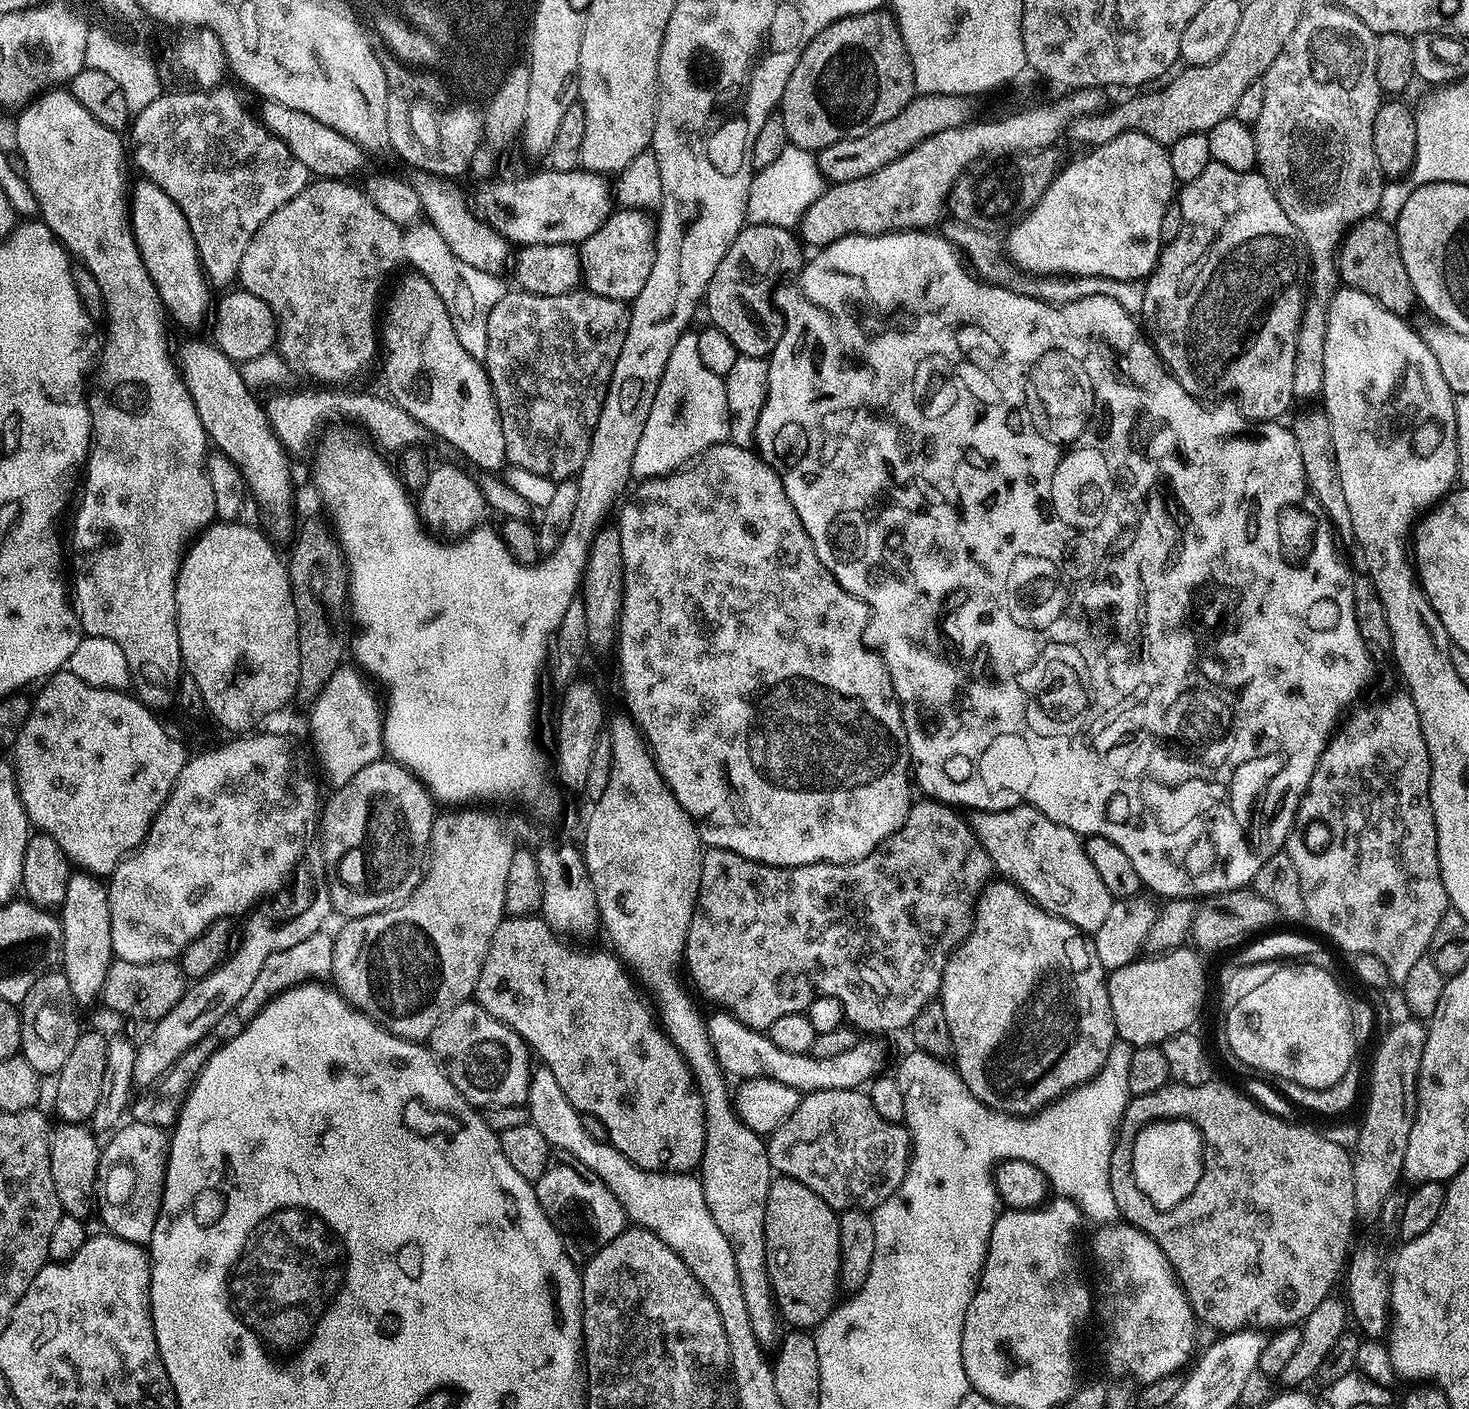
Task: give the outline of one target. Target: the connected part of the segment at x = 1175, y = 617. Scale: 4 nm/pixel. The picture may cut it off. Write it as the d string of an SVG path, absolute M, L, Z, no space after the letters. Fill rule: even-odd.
M897 230L897 231L895 231L895 232L883 232L883 234L882 234L882 235L880 235L880 236L843 236L843 237L842 237L842 238L838 238L838 239L837 239L837 240L835 240L835 241L834 241L834 242L833 242L833 243L832 243L832 244L828 244L828 245L827 245L827 246L826 246L826 247L825 247L825 248L822 248L822 249L819 249L819 251L817 251L817 252L816 252L816 253L815 253L815 255L813 255L813 256L816 256L816 257L814 257L814 258L813 258L813 260L812 260L812 257L811 257L811 259L809 259L809 260L808 260L808 261L807 261L807 263L805 263L805 266L804 266L804 269L803 269L803 270L802 270L802 271L800 271L800 275L799 275L799 276L797 276L797 277L795 277L795 279L793 279L793 280L792 280L792 281L791 281L791 282L788 282L788 283L785 283L785 284L784 284L784 285L783 285L783 288L782 288L782 293L783 293L783 292L784 292L784 297L782 297L782 298L781 298L781 300L780 300L780 297L779 297L779 300L778 300L778 307L779 307L779 310L780 310L780 315L781 315L781 316L783 316L783 317L784 317L784 329L783 329L783 330L782 330L782 338L778 338L778 346L777 346L777 347L776 347L776 348L775 348L775 350L773 350L773 351L772 351L772 355L771 355L771 357L770 357L770 359L769 359L769 360L768 360L768 397L767 397L767 398L766 398L766 402L765 402L765 403L764 403L764 405L763 405L763 406L762 406L762 414L758 414L758 426L757 426L757 427L756 427L756 439L755 439L755 441L754 441L754 448L755 448L755 451L756 451L756 452L757 452L757 453L758 453L758 455L759 455L759 457L760 457L760 459L762 459L762 460L764 460L764 461L765 461L765 463L767 463L767 464L768 464L768 465L769 465L769 466L771 466L771 467L772 467L772 468L773 468L773 469L774 469L774 470L775 470L775 471L776 471L776 473L777 473L777 474L778 474L778 475L780 475L780 477L781 477L781 478L782 478L782 486L786 486L786 494L787 494L787 495L788 495L788 497L789 497L789 498L790 498L790 502L791 502L791 503L792 503L792 505L793 505L793 506L794 506L794 510L798 510L798 518L802 518L802 526L806 526L806 534L810 534L810 538L811 538L811 539L812 539L812 541L813 541L813 542L814 542L814 550L815 550L815 551L816 551L816 553L817 553L817 554L818 554L818 558L822 558L822 566L826 566L826 567L827 567L827 568L828 568L828 569L829 569L829 570L830 570L830 571L831 571L831 572L832 572L832 573L833 573L833 574L834 574L834 578L835 578L835 579L836 579L836 580L837 580L837 582L839 582L839 583L840 583L840 584L841 584L841 585L842 585L842 586L843 586L843 588L844 588L844 589L846 589L846 590L847 590L847 592L849 592L849 593L850 593L850 594L854 594L854 595L855 595L855 596L857 596L857 597L858 597L858 598L859 598L859 600L860 600L860 601L861 601L861 602L863 602L863 603L864 603L864 604L867 604L867 605L868 605L868 610L869 610L869 613L870 613L870 616L871 616L871 619L872 619L872 620L873 620L873 621L874 621L874 628L877 628L877 630L878 630L878 631L880 631L880 632L881 632L881 634L882 634L882 635L884 635L884 648L883 648L883 647L882 647L882 655L883 655L883 658L884 658L884 662L885 662L885 664L887 664L887 666L888 666L888 673L889 673L889 674L890 674L890 675L892 675L892 685L893 685L893 686L894 686L894 690L895 690L895 691L896 691L896 696L897 696L897 697L898 697L898 699L900 699L900 703L901 703L901 705L902 705L902 711L903 711L903 714L904 714L904 725L905 725L905 726L906 726L906 730L907 730L907 731L908 731L908 750L909 750L909 753L910 753L910 760L911 760L911 763L912 763L912 764L913 764L913 765L914 765L914 780L915 780L915 783L916 783L916 784L917 784L917 785L918 785L918 788L919 788L919 784L918 784L918 783L920 783L920 788L921 788L921 790L922 790L922 791L924 791L924 792L921 792L921 793L923 793L923 795L924 795L924 796L925 796L925 797L928 797L928 798L931 798L931 799L933 799L933 800L939 800L939 801L940 801L940 803L941 803L941 804L943 804L943 805L945 805L945 806L961 806L961 805L960 805L960 804L964 804L964 803L966 803L966 802L967 802L967 800L968 800L968 788L969 788L969 790L970 790L970 791L972 791L972 796L973 796L973 798L974 798L974 799L976 799L976 800L977 800L977 802L978 802L978 803L980 803L980 804L977 804L977 805L980 805L980 806L1004 806L1004 805L1007 805L1007 804L1008 804L1008 803L1009 803L1009 800L1008 800L1008 792L1009 792L1009 794L1010 794L1010 795L1012 795L1012 796L1020 796L1020 797L1016 797L1016 798L1019 798L1019 799L1020 799L1020 800L1021 800L1021 801L1023 801L1023 803L1025 803L1025 804L1031 804L1031 805L1032 805L1032 807L1033 807L1033 808L1037 808L1037 810L1039 810L1039 811L1040 811L1040 812L1041 812L1041 813L1042 813L1042 814L1046 814L1046 818L1050 818L1050 819L1051 819L1051 820L1053 820L1053 821L1054 821L1054 822L1058 822L1058 823L1059 823L1059 824L1061 824L1061 825L1062 825L1062 826L1066 826L1066 827L1067 827L1067 828L1068 828L1068 829L1069 829L1069 830L1071 830L1071 832L1074 832L1074 833L1077 833L1077 834L1079 834L1079 835L1080 835L1080 836L1081 836L1081 837L1084 837L1084 838L1087 838L1087 837L1089 837L1089 836L1101 836L1101 837L1102 837L1102 838L1110 838L1110 842L1114 842L1114 843L1116 843L1116 844L1117 844L1117 846L1118 846L1118 847L1120 847L1120 848L1121 848L1121 849L1122 849L1122 850L1123 850L1123 852L1125 852L1125 854L1126 854L1126 855L1128 855L1128 856L1129 856L1129 858L1130 858L1130 862L1134 862L1134 870L1138 870L1138 874L1139 874L1139 875L1140 875L1140 882L1141 882L1141 885L1143 885L1143 887L1144 887L1144 888L1145 888L1145 889L1148 889L1148 888L1150 888L1150 889L1151 889L1151 890L1152 890L1152 891L1154 891L1154 892L1158 892L1158 893L1159 893L1159 894L1160 894L1160 895L1162 895L1162 896L1164 896L1164 897L1163 897L1163 898L1207 898L1207 897L1210 897L1210 896L1215 896L1215 895L1216 895L1216 893L1217 893L1217 892L1229 892L1229 891L1230 891L1230 890L1234 890L1234 889L1235 889L1235 888L1246 888L1246 887L1249 887L1249 885L1251 885L1251 883L1252 883L1252 879L1253 879L1253 878L1254 878L1254 874L1258 874L1258 870L1262 870L1262 862L1266 862L1266 858L1270 858L1270 857L1271 857L1271 856L1273 856L1273 855L1274 855L1274 853L1276 853L1276 852L1279 852L1279 851L1281 851L1281 849L1283 849L1283 848L1284 848L1284 847L1285 847L1285 845L1287 845L1287 842L1288 842L1288 834L1289 834L1289 832L1291 832L1291 830L1292 830L1292 823L1293 823L1293 822L1295 822L1295 821L1296 821L1296 811L1297 811L1297 810L1298 810L1298 806L1299 806L1299 805L1300 805L1300 799L1301 799L1301 798L1302 798L1302 797L1303 797L1303 796L1304 796L1304 794L1305 794L1305 792L1307 792L1307 790L1308 790L1308 783L1309 783L1309 782L1310 782L1310 778L1311 778L1311 777L1312 777L1312 775L1313 775L1313 774L1314 774L1314 766L1318 766L1318 758L1319 758L1319 757L1320 757L1320 755L1321 755L1321 754L1322 754L1322 750L1323 750L1323 749L1324 749L1324 748L1325 748L1325 747L1326 747L1326 746L1327 746L1327 744L1328 744L1328 742L1329 742L1329 740L1331 740L1331 739L1332 739L1332 734L1333 734L1333 732L1335 732L1335 731L1336 731L1336 729L1337 729L1337 727L1338 727L1338 721L1339 721L1339 720L1340 720L1340 719L1341 719L1341 716L1342 716L1342 713L1343 713L1343 712L1344 712L1344 711L1345 711L1345 709L1347 709L1347 708L1348 708L1348 707L1349 707L1349 705L1351 705L1351 704L1352 704L1352 703L1353 703L1353 701L1355 701L1355 700L1356 700L1356 699L1357 699L1357 697L1356 697L1356 698L1355 698L1355 696L1356 696L1356 695L1358 695L1358 694L1359 694L1359 692L1360 692L1360 687L1362 687L1362 686L1363 686L1363 684L1364 684L1364 679L1366 679L1366 678L1367 678L1367 676L1368 676L1368 654L1369 654L1369 655L1370 655L1370 648L1369 648L1369 646L1368 646L1368 645L1367 645L1367 644L1365 644L1365 643L1364 643L1364 640L1363 640L1363 638L1362 638L1362 634L1360 634L1360 633L1359 633L1359 628L1358 628L1358 622L1357 622L1357 621L1356 621L1356 620L1355 620L1355 610L1354 610L1354 590L1353 590L1353 589L1352 589L1352 585L1353 585L1353 581L1354 581L1354 576L1353 576L1353 574L1352 574L1352 575L1351 575L1351 574L1350 574L1350 573L1348 573L1348 568L1347 568L1347 566L1346 566L1346 565L1344 565L1344 564L1343 564L1343 562L1342 562L1342 561L1340 561L1340 556L1339 556L1339 554L1338 554L1338 553L1336 553L1336 544L1335 544L1335 542L1334 542L1334 541L1332 541L1332 536L1333 536L1333 537L1334 537L1334 532L1333 532L1333 529L1332 529L1332 528L1331 528L1331 527L1329 527L1329 525L1328 525L1328 524L1327 524L1327 523L1325 523L1325 521L1324 521L1324 520L1323 520L1323 519L1321 519L1321 517L1320 517L1320 516L1319 516L1319 515L1317 515L1317 513L1316 513L1316 511L1317 511L1317 506L1316 506L1316 500L1315 500L1315 499L1314 499L1314 497L1312 497L1312 496L1311 496L1311 494L1310 494L1310 493L1309 493L1309 491L1308 491L1308 483L1307 483L1307 482L1306 482L1306 474L1305 474L1305 473L1304 473L1304 471L1303 471L1303 470L1302 470L1302 454L1298 454L1298 446L1297 446L1297 445L1296 445L1296 439L1295 439L1295 438L1294 438L1294 434L1293 434L1293 433L1292 433L1292 430L1291 430L1291 427L1288 427L1288 426L1285 426L1285 425L1284 425L1284 428L1283 428L1283 426L1282 426L1282 425L1283 425L1283 423L1280 423L1280 422L1256 422L1256 423L1253 423L1253 424L1251 424L1251 423L1250 423L1250 421L1248 421L1248 420L1247 420L1247 418L1246 418L1246 417L1245 417L1245 416L1244 416L1244 415L1243 415L1243 414L1242 414L1242 413L1241 413L1241 412L1240 412L1240 411L1239 411L1239 410L1237 410L1237 409L1236 409L1236 408L1235 408L1235 407L1232 407L1232 406L1229 406L1229 408L1224 408L1224 407L1228 407L1228 406L1212 406L1212 407L1208 407L1208 406L1205 406L1205 405L1204 405L1204 404L1203 404L1203 403L1201 403L1201 401L1198 401L1198 400L1196 400L1196 399L1194 399L1194 398L1193 398L1193 397L1192 397L1192 396L1191 396L1191 395L1190 395L1190 394L1186 394L1186 390L1182 390L1182 386L1181 386L1181 385L1180 385L1180 384L1179 384L1179 383L1178 383L1178 382L1177 382L1177 381L1176 381L1176 379L1174 379L1174 378L1173 378L1173 377L1172 377L1172 374L1171 374L1171 372L1169 372L1169 371L1168 371L1168 369L1167 369L1167 368L1165 368L1165 366L1164 366L1164 362L1163 362L1163 360L1161 360L1161 359L1160 359L1160 355L1158 355L1158 353L1156 353L1156 349L1155 349L1155 348L1153 348L1153 347L1152 347L1152 345L1151 345L1151 343L1149 343L1149 341L1148 341L1148 340L1147 340L1147 339L1146 339L1146 336L1145 336L1145 333L1144 333L1144 332L1143 332L1143 331L1142 331L1142 328L1141 328L1141 325L1140 325L1140 324L1139 324L1139 323L1138 323L1138 320L1137 320L1137 317L1136 317L1136 316L1135 316L1135 315L1133 315L1133 313L1130 313L1130 312L1127 312L1127 311L1126 311L1126 310L1122 310L1122 306L1118 306L1118 302L1114 302L1114 298L1106 298L1106 297L1105 297L1105 296L1091 296L1091 297L1090 297L1090 298L1082 298L1082 299L1081 299L1081 300L1079 300L1079 301L1078 301L1078 302L1074 302L1074 303L1073 303L1073 304L1062 304L1062 305L1059 305L1059 306L1057 306L1057 305L1054 305L1054 304L1047 304L1047 303L1046 303L1046 302L1042 302L1042 301L1041 301L1041 300L1036 300L1036 299L1034 299L1034 297L1032 297L1032 296L1020 296L1020 295L1019 295L1019 294L1017 294L1017 293L1016 293L1016 292L1015 292L1015 291L1014 291L1014 290L1010 290L1010 289L1009 289L1009 288L1006 288L1006 287L1004 287L1004 285L1002 285L1002 284L994 284L994 283L991 283L991 282L985 282L985 281L984 281L984 280L983 280L983 279L980 279L980 278L977 278L977 277L976 277L976 276L975 276L975 275L973 275L973 276L974 276L974 277L972 277L972 276L971 276L971 274L970 274L970 273L968 273L968 272L967 272L967 270L966 270L966 269L964 269L964 264L963 264L963 262L962 262L962 261L960 261L960 256L959 256L959 255L960 255L960 256L961 256L961 253L960 253L960 252L959 252L959 251L958 251L958 249L957 249L957 247L956 247L956 245L955 245L955 244L953 244L953 243L952 243L952 241L951 241L951 240L949 240L949 239L948 239L948 237L947 237L947 236L945 236L945 235L943 235L943 234L941 234L941 233L940 233L940 232L939 232L939 231L936 231L936 230Z

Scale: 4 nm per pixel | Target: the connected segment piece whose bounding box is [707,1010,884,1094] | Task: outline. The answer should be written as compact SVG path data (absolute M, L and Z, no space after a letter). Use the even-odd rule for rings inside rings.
M716 1010L713 1016L707 1017L707 1022L716 1060L729 1077L740 1076L741 1081L746 1081L765 1076L774 1082L786 1082L786 1086L794 1086L801 1094L818 1090L859 1089L881 1071L880 1063L884 1060L884 1048L876 1038L857 1042L846 1054L838 1054L838 1058L817 1058L811 1054L790 1054L774 1046L772 1039L763 1031L746 1026L727 1010Z

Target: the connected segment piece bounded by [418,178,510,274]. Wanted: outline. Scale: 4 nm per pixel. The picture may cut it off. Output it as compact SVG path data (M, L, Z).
M428 178L424 185L419 185L420 206L423 215L431 223L438 234L445 239L445 246L462 262L468 266L474 266L474 270L482 270L493 274L503 273L510 260L510 244L494 229L489 227L483 219L480 219L467 204L455 183L444 178Z

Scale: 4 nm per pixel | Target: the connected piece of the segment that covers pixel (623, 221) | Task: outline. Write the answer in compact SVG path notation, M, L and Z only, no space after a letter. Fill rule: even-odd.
M620 208L610 216L579 245L580 275L587 291L602 298L614 298L631 302L642 294L646 278L656 261L656 229L643 211Z

